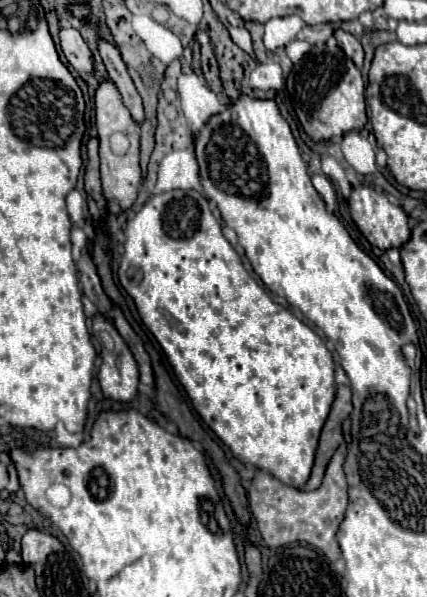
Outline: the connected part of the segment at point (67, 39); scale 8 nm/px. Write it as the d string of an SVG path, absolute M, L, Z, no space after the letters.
M60 25L60 47L66 55L66 59L70 61L70 65L78 71L92 71L92 53L88 49L88 45L84 43L84 39L80 37L80 33L72 27L64 27Z

